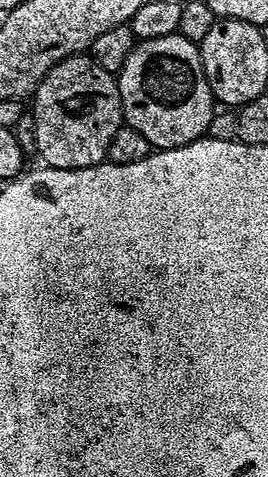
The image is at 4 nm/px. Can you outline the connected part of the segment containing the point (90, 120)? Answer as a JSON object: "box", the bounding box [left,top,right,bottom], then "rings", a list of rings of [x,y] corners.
{"box":[30,55,122,168],"rings":[[[91,55],[68,56],[58,62],[37,86],[30,105],[32,117],[36,119],[36,152],[49,168],[89,168],[105,163],[110,138],[122,127],[120,86],[117,77],[108,72]]]}

